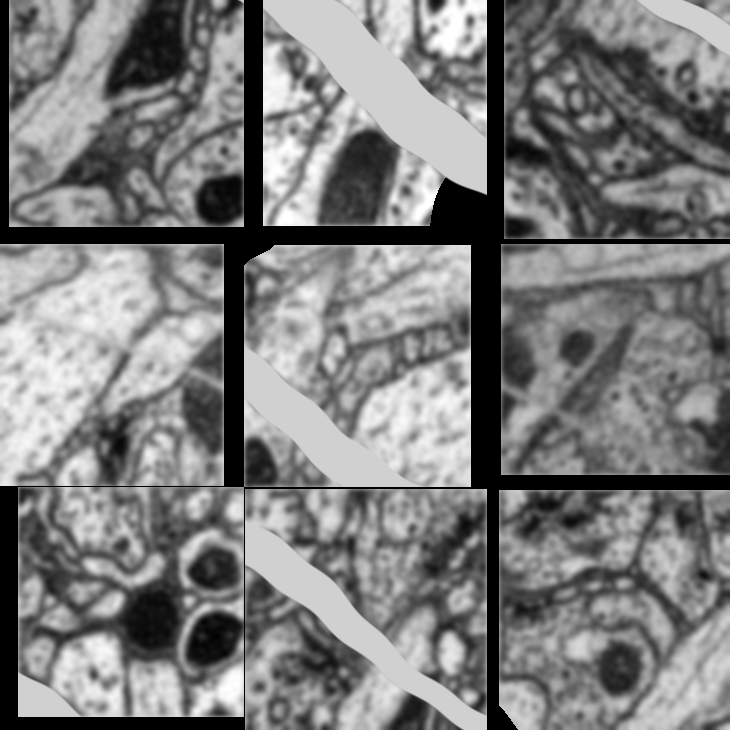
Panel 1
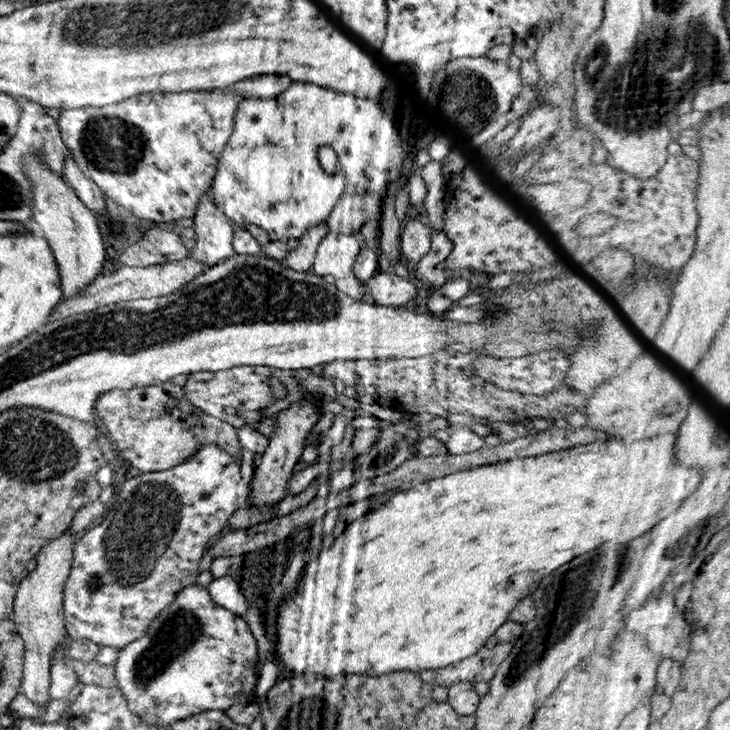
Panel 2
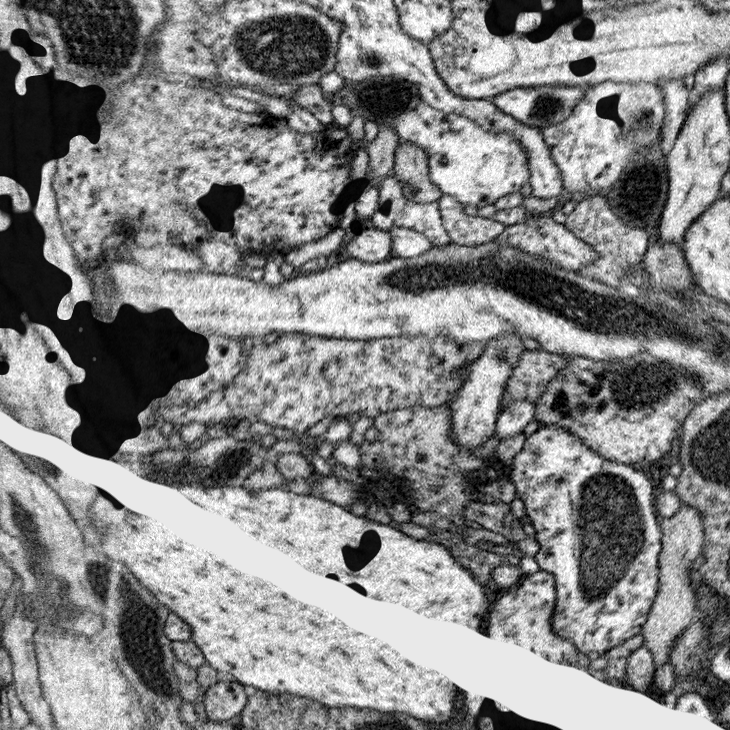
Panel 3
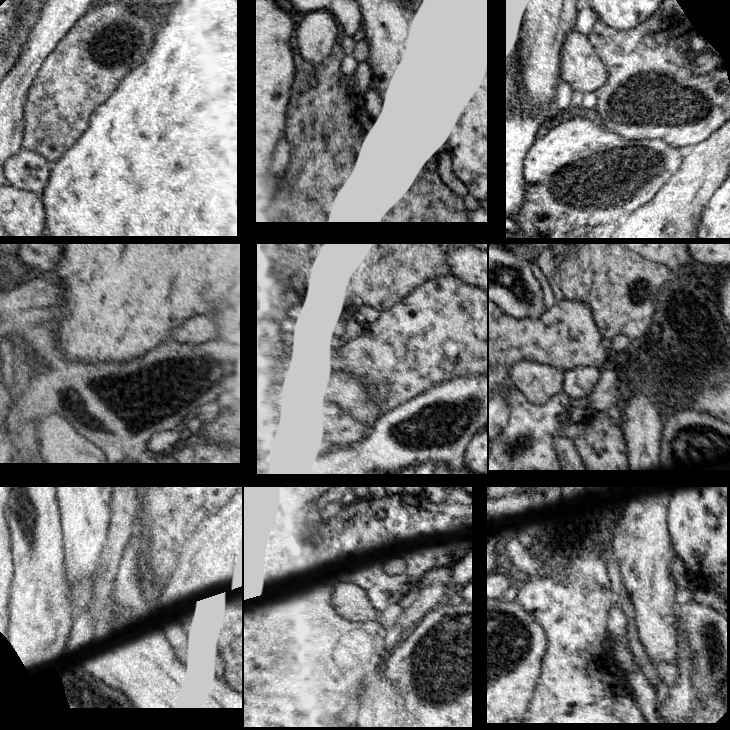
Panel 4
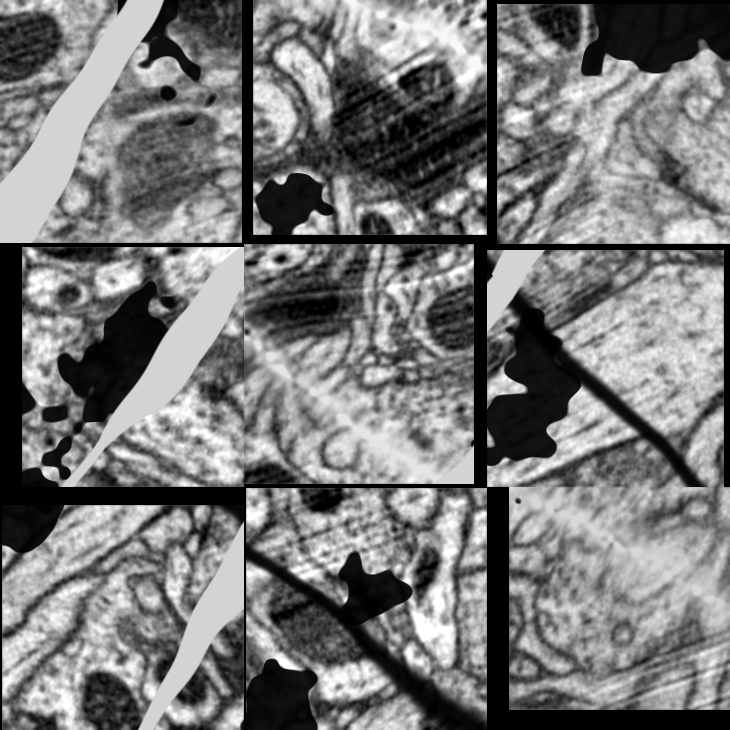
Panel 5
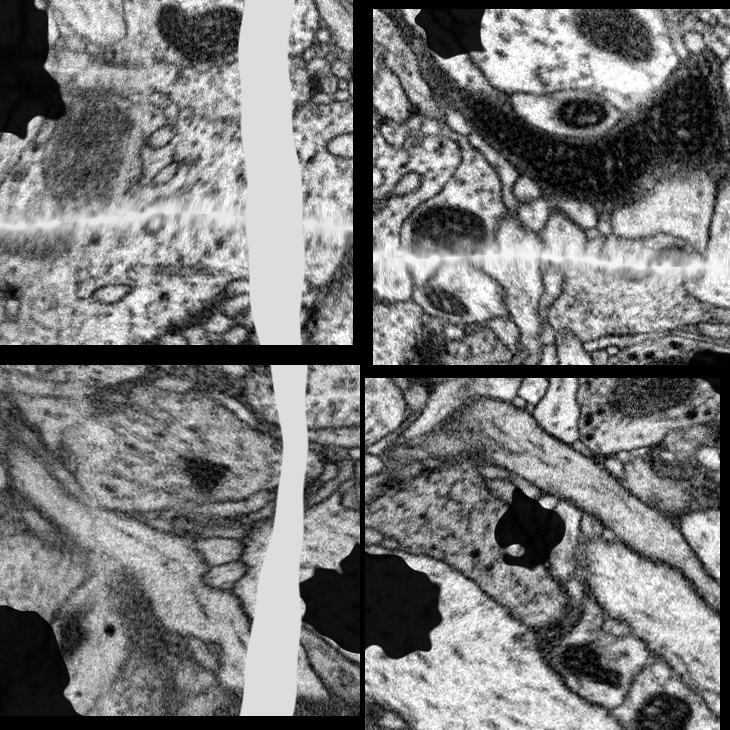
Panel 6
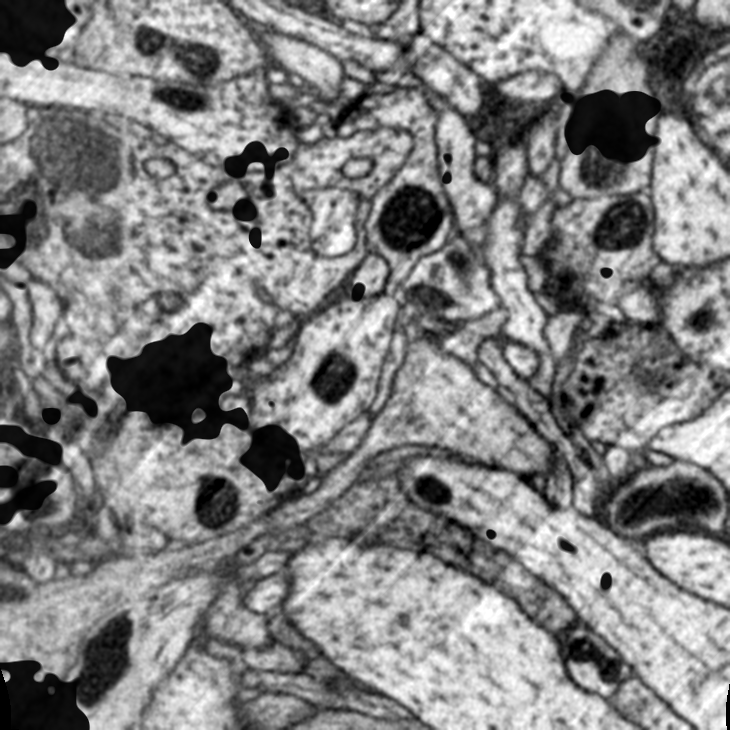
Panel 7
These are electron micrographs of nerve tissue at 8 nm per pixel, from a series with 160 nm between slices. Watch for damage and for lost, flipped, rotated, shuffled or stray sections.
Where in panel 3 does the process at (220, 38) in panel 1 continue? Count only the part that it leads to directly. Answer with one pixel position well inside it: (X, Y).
(482, 168)

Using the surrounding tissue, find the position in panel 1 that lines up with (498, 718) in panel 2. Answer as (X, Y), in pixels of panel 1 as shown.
(337, 319)

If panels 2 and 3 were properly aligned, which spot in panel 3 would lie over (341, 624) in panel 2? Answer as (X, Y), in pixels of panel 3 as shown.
(372, 649)

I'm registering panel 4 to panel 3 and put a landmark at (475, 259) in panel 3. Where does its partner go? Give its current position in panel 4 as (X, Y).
(526, 362)

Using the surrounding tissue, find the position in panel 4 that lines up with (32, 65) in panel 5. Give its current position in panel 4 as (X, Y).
(415, 671)

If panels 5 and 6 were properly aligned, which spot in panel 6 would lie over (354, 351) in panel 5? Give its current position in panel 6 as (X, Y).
(377, 114)

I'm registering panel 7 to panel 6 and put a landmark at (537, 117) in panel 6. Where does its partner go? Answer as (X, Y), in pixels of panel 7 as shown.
(499, 91)

